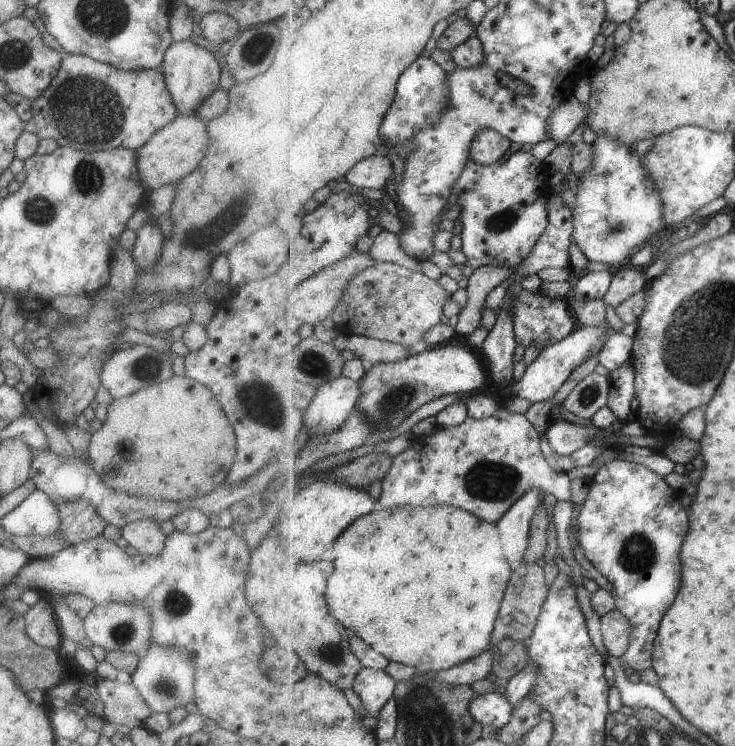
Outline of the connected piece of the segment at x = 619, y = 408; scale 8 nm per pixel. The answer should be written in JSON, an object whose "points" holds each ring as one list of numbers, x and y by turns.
{"points":[[625,364,619,371,609,373,611,376,609,408,616,419,625,424,631,415,631,400,636,396,636,376]]}

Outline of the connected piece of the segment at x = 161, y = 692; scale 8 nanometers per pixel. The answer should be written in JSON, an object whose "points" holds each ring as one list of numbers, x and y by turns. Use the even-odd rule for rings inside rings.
{"points":[[149,646,145,656,140,658,137,669,130,676,132,686,151,713,168,714,173,708,184,707,188,702,194,703,194,667,190,657,178,647]]}

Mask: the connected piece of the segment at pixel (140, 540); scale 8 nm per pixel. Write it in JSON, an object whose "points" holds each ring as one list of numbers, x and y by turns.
{"points":[[142,519,121,528,121,537,141,555,159,555,166,536,157,522]]}

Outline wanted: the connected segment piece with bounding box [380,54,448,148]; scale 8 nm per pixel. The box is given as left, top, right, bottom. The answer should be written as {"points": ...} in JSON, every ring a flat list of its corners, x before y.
{"points":[[425,54,413,62,398,81,396,100,383,120,380,134,384,142,391,141,400,148,415,137,429,123,436,123,448,104,448,86,445,70]]}

